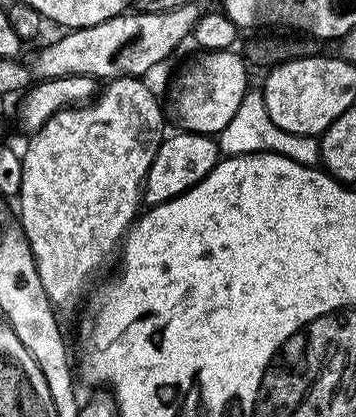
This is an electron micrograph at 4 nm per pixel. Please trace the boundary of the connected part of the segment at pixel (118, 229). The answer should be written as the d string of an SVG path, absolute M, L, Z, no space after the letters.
M135 75L108 80L92 101L84 106L57 111L51 116L31 135L30 143L21 155L23 185L19 196L19 226L25 232L25 240L29 242L39 269L39 281L43 281L43 289L54 308L62 312L71 310L77 294L84 287L92 288L93 278L112 259L114 262L125 235L139 214L137 206L142 206L143 188L151 161L155 161L159 145L167 138L167 115L162 100L160 103L153 96L152 89L145 82L144 78Z

